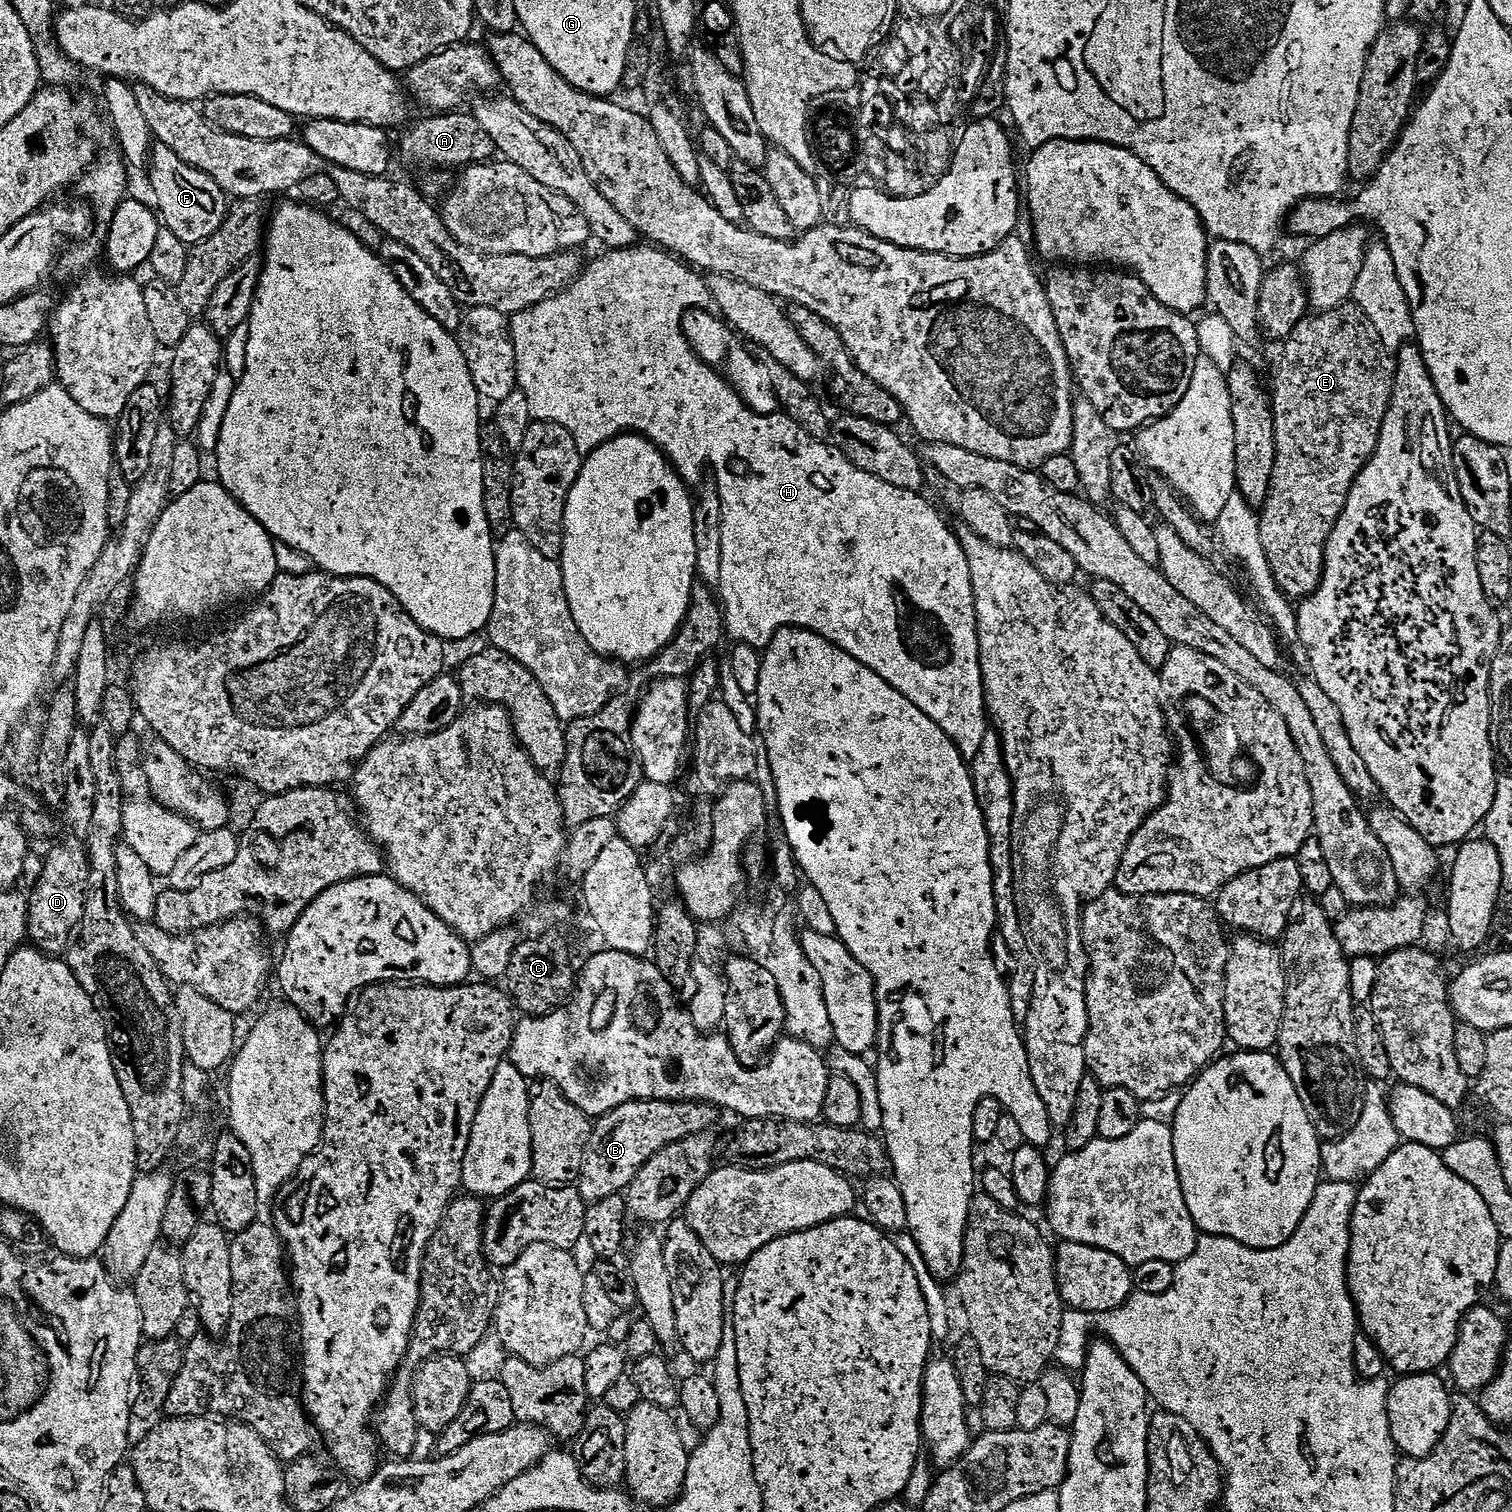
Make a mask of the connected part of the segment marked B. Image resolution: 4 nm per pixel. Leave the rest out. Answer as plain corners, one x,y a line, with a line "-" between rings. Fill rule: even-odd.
631,1100
599,1117
582,1158
578,1187
584,1203
589,1205
602,1198
621,1195
630,1186
630,1182
634,1182
638,1170
642,1170
642,1166
646,1166
646,1162
650,1162
658,1150
666,1150
666,1146
674,1142
696,1136
700,1131
698,1110
699,1105
694,1100

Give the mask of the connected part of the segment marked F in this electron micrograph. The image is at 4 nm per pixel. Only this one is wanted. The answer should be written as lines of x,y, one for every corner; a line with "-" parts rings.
156,142
148,153
146,173
152,196
156,199
159,219
167,231
178,234
182,242
189,246
201,244
220,229
224,215
228,212
229,197
202,170
182,162
170,146

